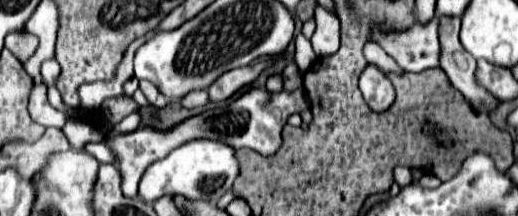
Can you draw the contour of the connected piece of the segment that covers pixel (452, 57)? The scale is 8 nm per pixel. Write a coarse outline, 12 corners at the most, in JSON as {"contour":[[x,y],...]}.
{"contour":[[438,17],[440,69],[474,107],[498,107],[474,79],[476,61],[458,39],[460,17]]}

